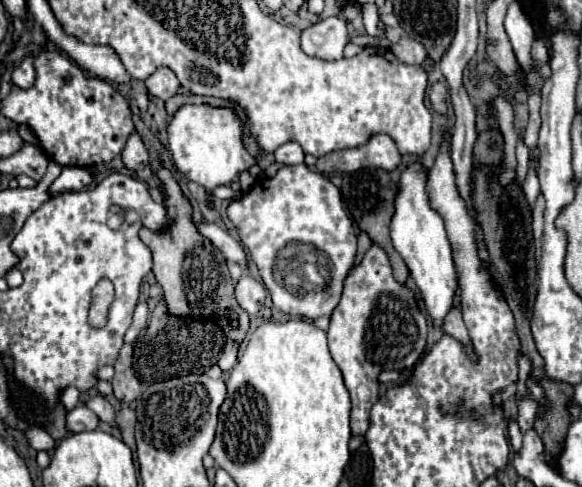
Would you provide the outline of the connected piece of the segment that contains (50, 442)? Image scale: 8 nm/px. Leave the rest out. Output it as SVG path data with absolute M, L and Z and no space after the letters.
M32 426L27 427L24 435L31 447L36 451L50 451L55 448L54 439L42 428L37 426L34 426L34 428Z

